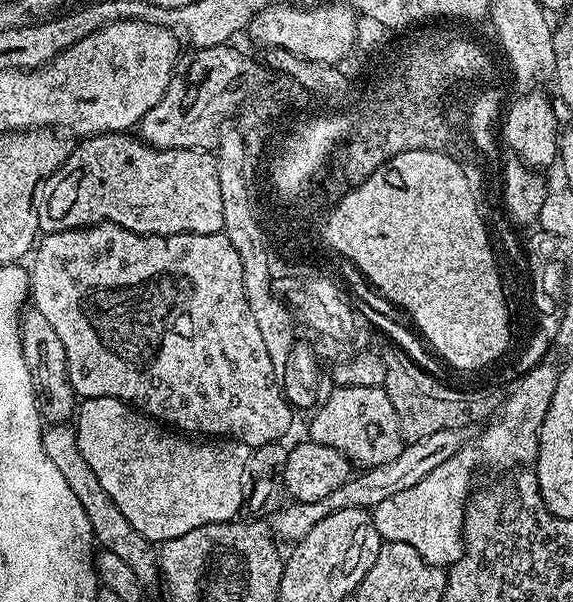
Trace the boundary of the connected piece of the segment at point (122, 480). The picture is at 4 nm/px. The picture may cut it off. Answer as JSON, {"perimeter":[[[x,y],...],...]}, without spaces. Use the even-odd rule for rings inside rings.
{"perimeter":[[[116,398],[82,399],[77,406],[74,427],[81,456],[85,456],[97,480],[101,480],[101,488],[109,492],[125,520],[129,520],[129,524],[133,524],[133,528],[153,544],[180,538],[185,536],[185,532],[193,532],[193,528],[201,528],[210,522],[230,522],[238,515],[235,514],[238,510],[244,509],[245,483],[249,478],[247,465],[252,447],[243,442],[196,440],[184,436]]]}

